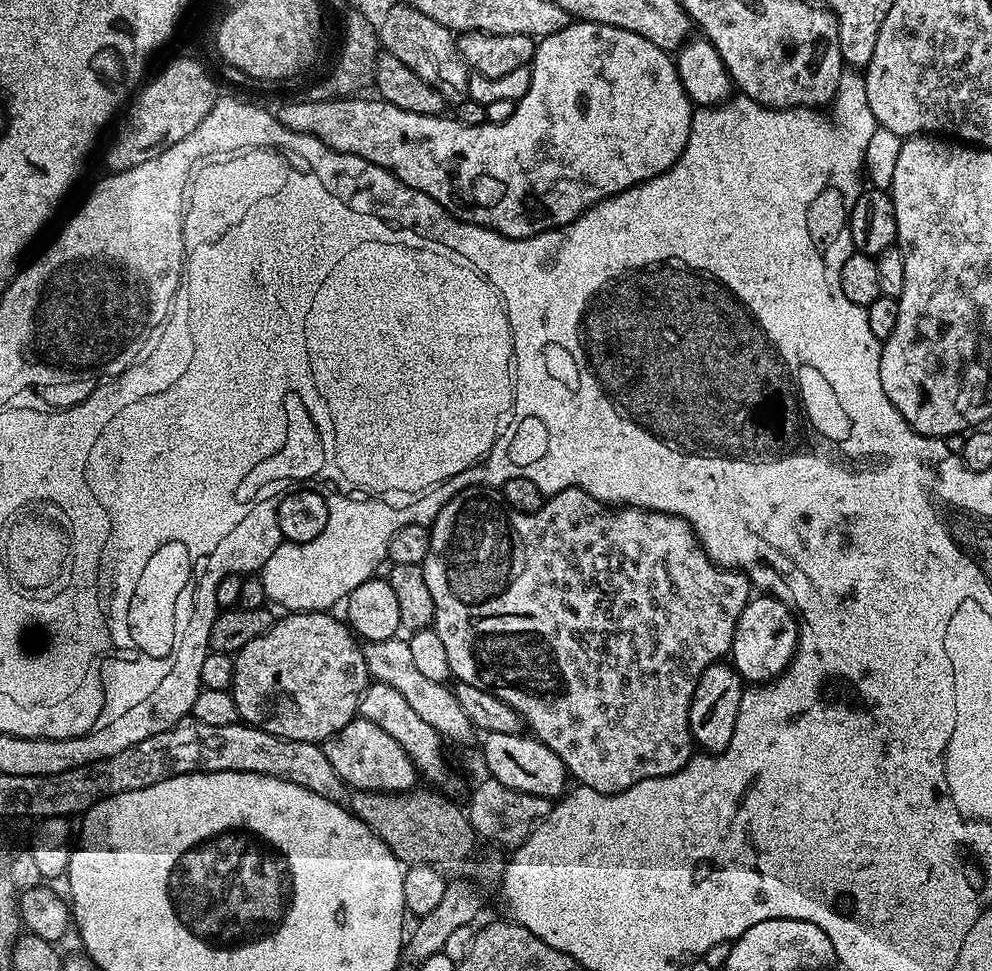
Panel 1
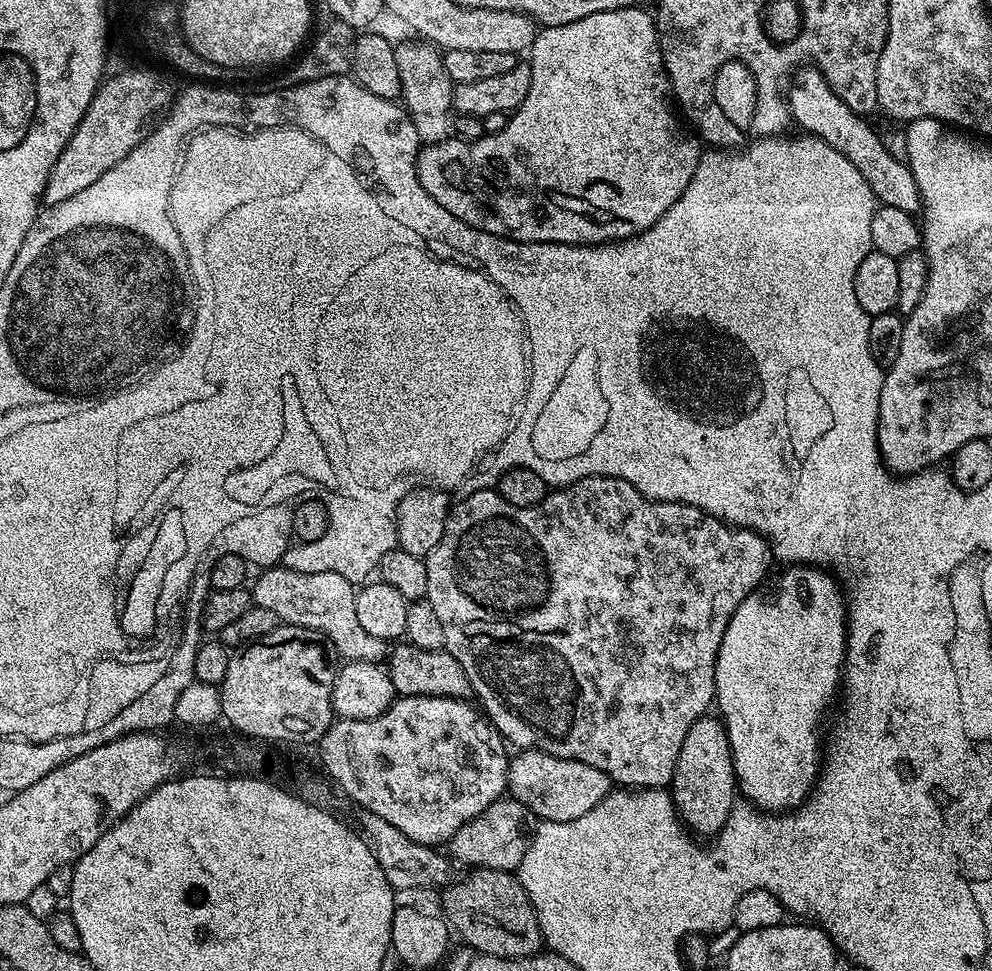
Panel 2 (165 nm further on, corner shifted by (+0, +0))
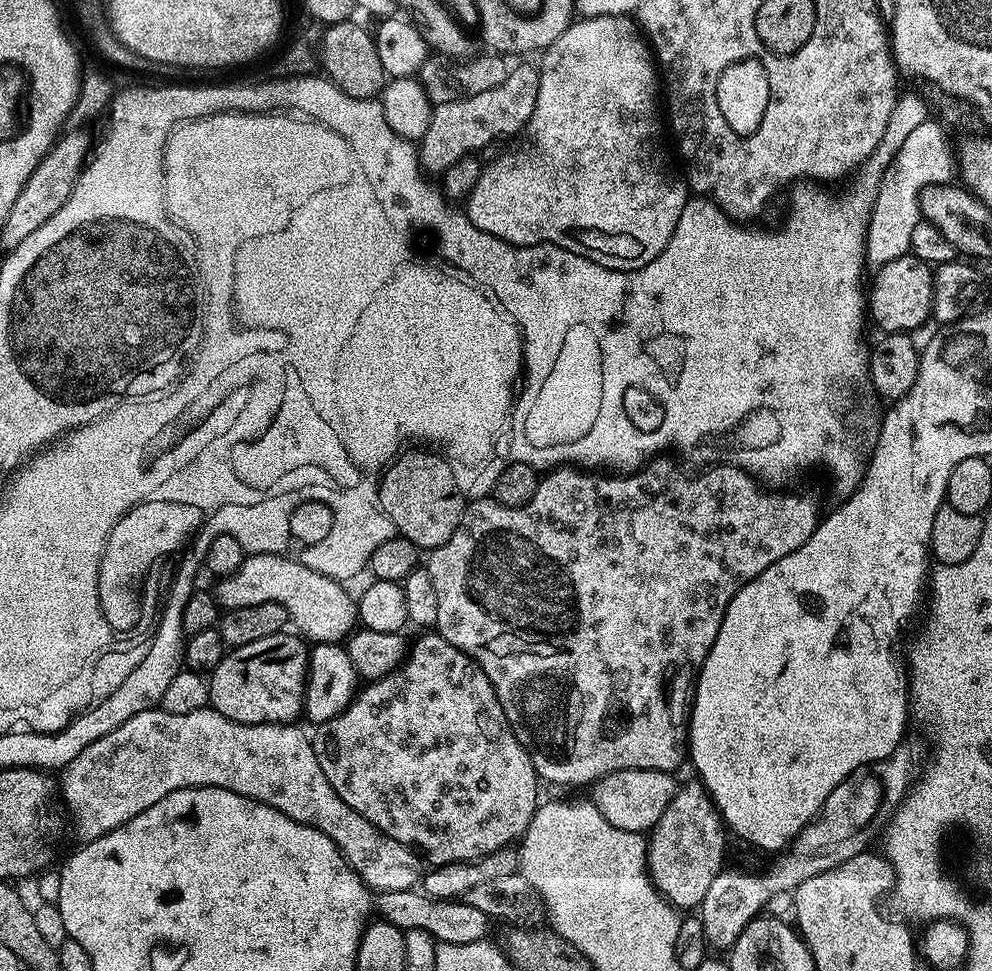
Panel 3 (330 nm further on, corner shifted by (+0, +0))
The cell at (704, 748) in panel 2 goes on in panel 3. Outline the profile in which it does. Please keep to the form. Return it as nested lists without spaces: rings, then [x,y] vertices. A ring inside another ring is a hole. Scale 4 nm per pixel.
[[[681,783],[676,789],[676,796],[666,806],[662,816],[650,831],[648,841],[648,877],[656,891],[677,910],[699,909],[702,898],[706,898],[706,890],[710,890],[710,882],[725,867],[724,864],[724,832],[726,825],[720,819],[720,812],[714,802],[708,797],[708,792],[703,784]]]

